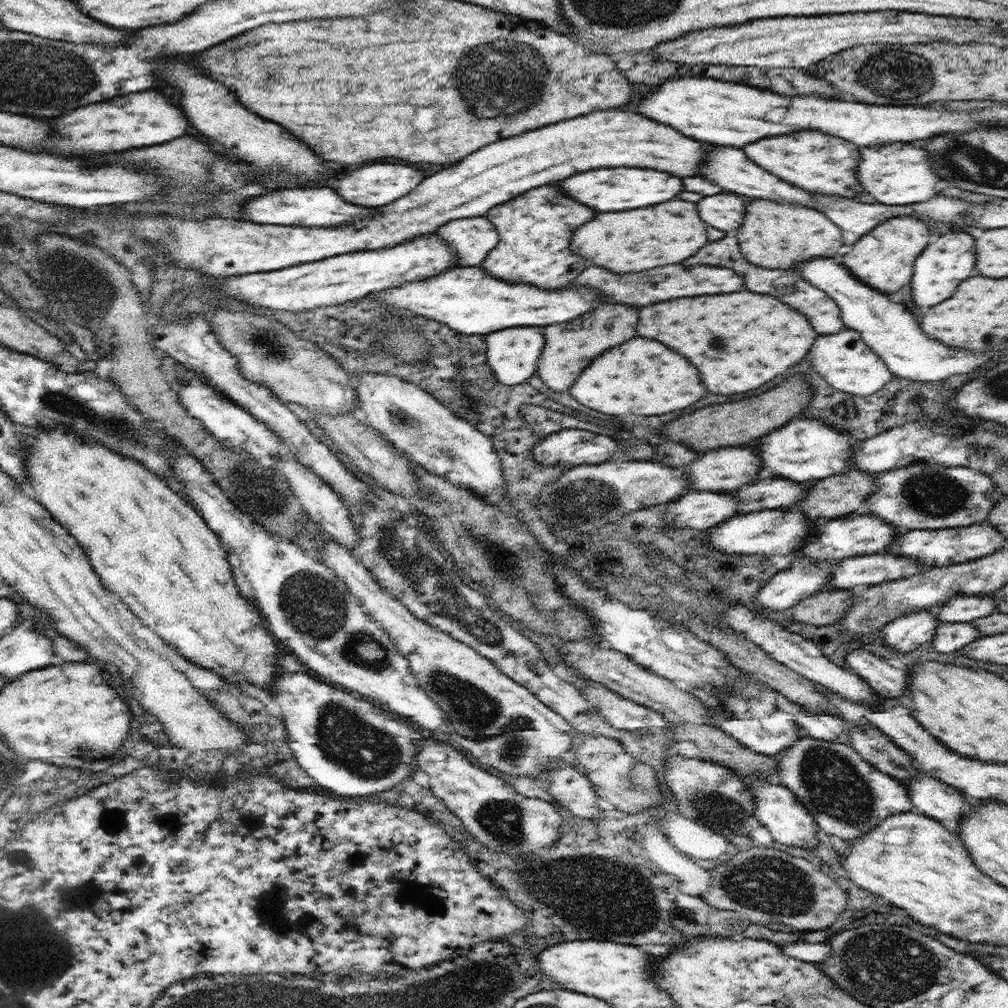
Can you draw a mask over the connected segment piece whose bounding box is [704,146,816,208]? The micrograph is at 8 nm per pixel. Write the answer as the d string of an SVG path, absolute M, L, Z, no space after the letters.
M712 146L712 156L710 156L710 162L704 168L704 178L716 182L724 190L730 190L730 192L736 192L736 194L746 194L746 196L752 196L752 198L771 199L775 202L793 202L810 208L814 208L816 205L810 192L806 192L802 188L796 188L796 186L776 178L774 174L768 174L764 168L750 162L744 156L742 150L730 148L730 146L728 148L726 146Z

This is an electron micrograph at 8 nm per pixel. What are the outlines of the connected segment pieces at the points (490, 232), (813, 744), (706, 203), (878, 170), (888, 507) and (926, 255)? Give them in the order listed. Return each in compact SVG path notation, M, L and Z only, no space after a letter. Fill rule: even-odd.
M460 218L460 220L452 220L448 224L444 224L440 230L436 230L438 236L444 238L444 242L450 244L450 248L456 252L458 256L458 266L480 266L482 260L486 258L486 254L498 244L498 232L496 228L490 224L488 218Z
M807 735L794 746L787 746L778 758L777 773L804 808L816 819L819 830L853 844L861 834L876 828L884 818L908 812L913 807L906 786L878 770L851 747Z
M716 194L702 198L698 202L698 212L706 224L726 232L740 228L746 214L746 204L734 194Z
M902 142L862 148L862 164L858 166L856 174L864 190L882 204L914 204L914 202L930 200L932 186L936 194L936 182L940 180L936 172L932 174L932 168L926 158L926 150Z
M914 463L877 473L876 492L866 500L866 510L904 530L955 529L987 520L990 510L1004 500L1004 493L990 475L963 466Z
M950 232L940 236L940 240L927 244L927 247L916 257L913 264L913 275L909 285L916 306L936 306L950 298L958 284L970 278L970 272L976 266L976 248L974 238L964 232Z

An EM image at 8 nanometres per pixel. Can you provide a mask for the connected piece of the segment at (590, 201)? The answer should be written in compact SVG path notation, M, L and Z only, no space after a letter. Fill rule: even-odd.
M646 168L589 170L584 174L574 174L572 178L566 178L558 184L564 188L564 192L570 198L590 206L596 212L618 212L618 210L630 210L640 206L652 206L652 204L666 202L682 192L680 178L670 176L666 172L658 172L658 170L646 170Z

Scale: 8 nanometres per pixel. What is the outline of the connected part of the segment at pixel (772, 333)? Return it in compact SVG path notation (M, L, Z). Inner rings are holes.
M738 290L712 298L674 298L640 310L638 336L664 342L688 358L700 372L708 392L742 394L760 388L792 364L798 364L816 340L810 322L766 294Z

